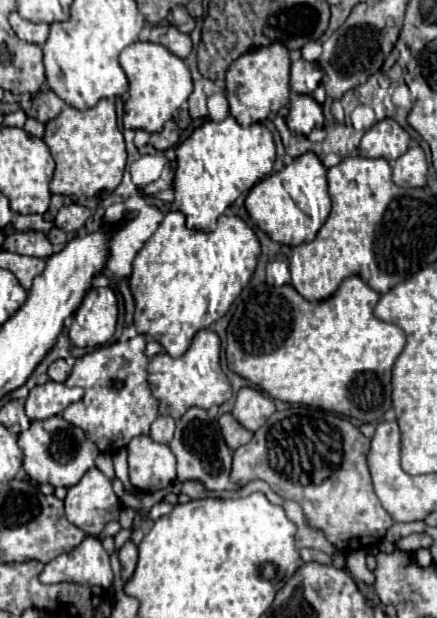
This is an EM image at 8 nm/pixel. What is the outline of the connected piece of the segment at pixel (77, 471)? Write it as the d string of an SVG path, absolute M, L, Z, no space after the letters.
M51 416L47 420L31 422L31 426L19 434L17 444L23 450L23 470L37 484L71 488L89 468L95 466L95 458L99 456L97 446L89 442L89 438L85 438L85 432L63 420L63 416Z

